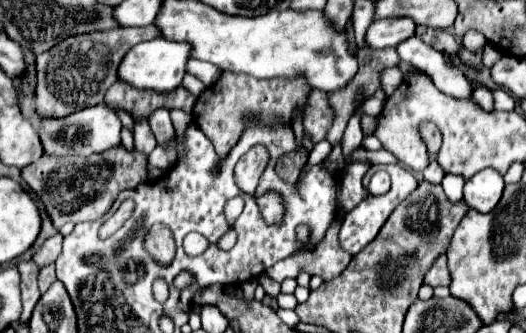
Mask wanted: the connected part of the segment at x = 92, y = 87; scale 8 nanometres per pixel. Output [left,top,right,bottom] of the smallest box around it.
[35,24,161,120]

